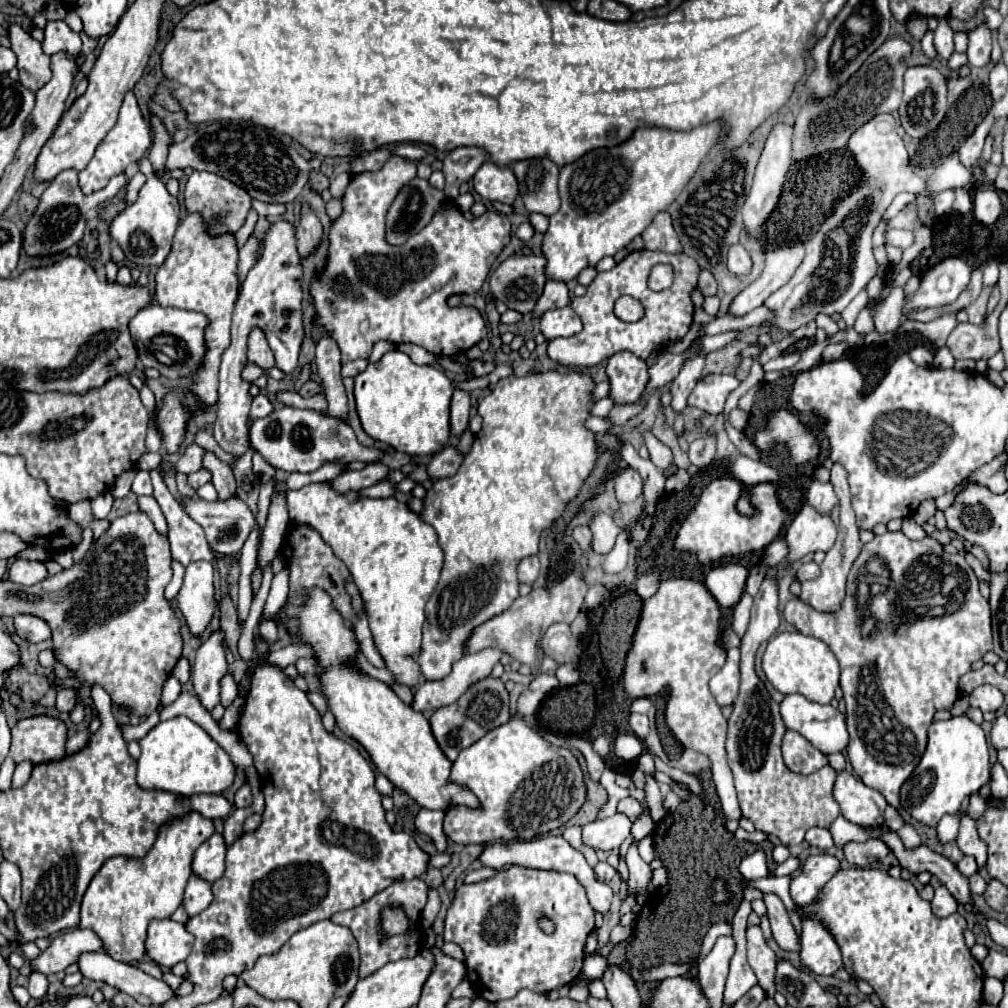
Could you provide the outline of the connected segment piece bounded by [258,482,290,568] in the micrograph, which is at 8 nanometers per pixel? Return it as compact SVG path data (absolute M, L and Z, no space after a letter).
M276 482L276 492L274 492L274 498L272 498L272 504L270 504L268 522L266 522L266 528L264 528L264 534L262 534L262 546L260 546L260 552L258 552L262 568L276 558L278 550L282 548L284 536L288 534L288 528L290 528L284 490L286 490L286 484Z

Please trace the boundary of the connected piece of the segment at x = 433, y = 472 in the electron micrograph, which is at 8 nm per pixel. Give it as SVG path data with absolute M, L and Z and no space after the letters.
M446 446L444 450L440 450L438 454L432 456L432 460L428 464L428 476L432 480L454 476L458 472L460 464L462 464L462 454L456 448Z

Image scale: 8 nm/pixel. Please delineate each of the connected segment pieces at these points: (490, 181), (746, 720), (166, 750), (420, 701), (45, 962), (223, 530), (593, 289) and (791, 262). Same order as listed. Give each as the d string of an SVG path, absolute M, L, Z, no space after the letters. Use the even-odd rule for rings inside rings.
M486 160L472 178L474 190L488 202L504 202L512 204L518 196L518 182L510 168L498 168L490 160Z
M766 578L754 598L750 624L740 644L740 690L728 716L726 754L734 788L738 792L742 818L750 820L756 830L768 836L776 836L780 844L796 846L804 840L804 834L810 828L830 828L830 824L840 816L840 808L832 798L832 786L836 778L836 770L832 766L824 766L814 774L802 776L790 772L782 760L780 744L786 728L780 718L780 708L754 670L758 646L776 632L778 624L778 584Z
M176 716L158 722L140 742L142 754L138 758L138 784L148 790L166 790L172 794L222 794L232 786L236 766L228 752L210 738L210 734L186 716Z
M484 648L474 654L462 656L454 666L452 672L436 682L424 682L414 690L412 708L422 710L436 710L448 704L454 704L474 682L490 676L492 668L500 662L504 652L498 648Z
M70 930L66 934L60 934L52 940L52 944L34 960L30 960L30 970L40 974L58 974L64 972L66 966L70 966L82 952L96 952L102 950L100 938L92 930Z
M232 496L232 500L216 500L216 502L206 502L206 500L194 500L194 498L186 498L184 500L184 510L186 514L198 522L204 528L206 540L210 544L210 548L216 554L224 554L224 556L232 556L238 554L248 538L248 534L254 530L254 514L252 510L246 506L244 500L240 500L238 496Z
M638 250L628 254L620 264L616 264L610 272L598 272L594 282L586 288L586 294L580 298L574 298L570 302L572 310L580 316L582 320L582 332L574 334L570 338L556 338L548 342L548 356L550 360L570 366L570 368L590 368L596 366L616 352L628 350L640 358L648 358L648 354L654 348L664 348L666 344L680 340L690 324L692 324L692 314L694 314L694 304L688 292L696 288L698 284L698 272L700 266L696 260L686 256L684 252L678 252L676 256L666 254L666 252L652 252L652 250ZM654 264L672 264L674 266L674 282L668 290L654 292L648 288L648 274ZM628 294L634 300L638 300L646 314L640 322L622 322L614 316L614 302L622 296Z
M796 240L792 244L782 244L766 250L766 266L764 272L748 284L730 304L728 312L736 318L746 316L750 310L764 304L764 300L782 288L802 264L804 258L804 240Z

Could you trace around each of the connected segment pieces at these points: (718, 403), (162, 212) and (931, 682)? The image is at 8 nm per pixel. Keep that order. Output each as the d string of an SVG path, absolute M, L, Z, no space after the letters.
M708 374L700 378L700 384L688 396L688 406L696 406L710 414L720 414L730 392L740 386L740 380L730 374Z
M147 157L138 162L139 170L147 176L146 184L140 190L140 196L134 204L128 204L112 222L110 222L110 238L118 242L124 250L124 256L134 266L160 266L172 246L172 236L178 226L180 204L174 196L168 194L166 186L154 176L151 162Z
M886 532L882 536L874 536L872 542L864 544L860 556L854 560L854 566L848 574L848 582L846 582L846 596L842 606L836 612L818 612L814 610L810 604L804 604L800 598L792 598L786 608L784 608L784 620L788 624L792 624L798 632L806 634L806 636L814 636L822 642L828 644L828 648L834 652L834 656L840 662L842 668L842 676L840 676L840 688L844 692L844 702L846 702L846 726L848 726L848 734L850 734L850 742L848 742L848 758L852 762L854 772L862 778L862 782L874 790L878 790L888 804L892 804L894 808L898 808L898 792L900 786L906 782L906 778L912 774L912 770L918 766L924 750L926 750L926 730L932 724L932 718L938 710L950 710L952 704L958 700L960 690L958 690L958 680L960 676L964 676L964 672L970 670L970 664L980 660L986 652L992 650L992 613L988 600L980 594L978 588L978 578L972 572L972 568L968 566L964 554L948 554L942 544L930 536L926 536L924 540L910 540L906 538L902 532Z

